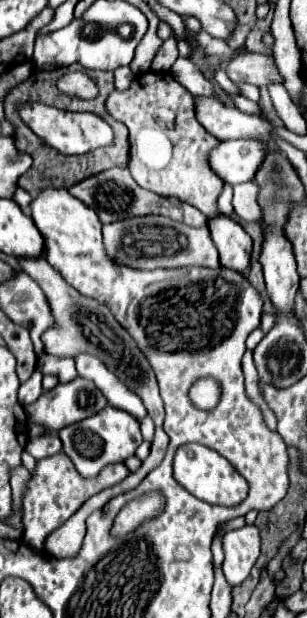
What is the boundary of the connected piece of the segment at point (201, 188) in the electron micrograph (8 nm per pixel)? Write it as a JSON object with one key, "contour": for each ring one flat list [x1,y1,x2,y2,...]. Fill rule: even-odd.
{"contour":[[170,72,138,74,128,90,112,90,106,100,106,110,112,118,126,124,130,130,130,174,146,190,160,196,174,196,196,206,206,216,218,216,216,200,224,188,224,180,214,174,208,164,208,154,218,140,204,130,196,120,196,98],[172,106,176,114,172,128,158,124,156,108]]}

